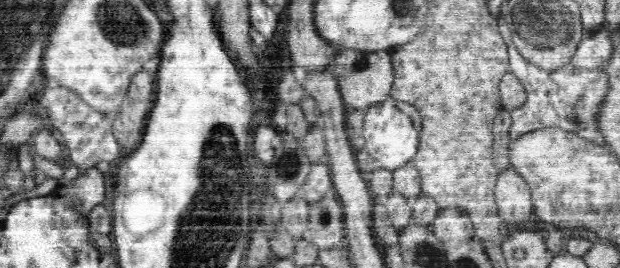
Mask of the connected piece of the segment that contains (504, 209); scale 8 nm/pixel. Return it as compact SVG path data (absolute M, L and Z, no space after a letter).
M511 166L498 173L494 195L498 218L503 216L503 222L507 226L523 222L531 212L534 212L529 187L526 186L525 179Z

